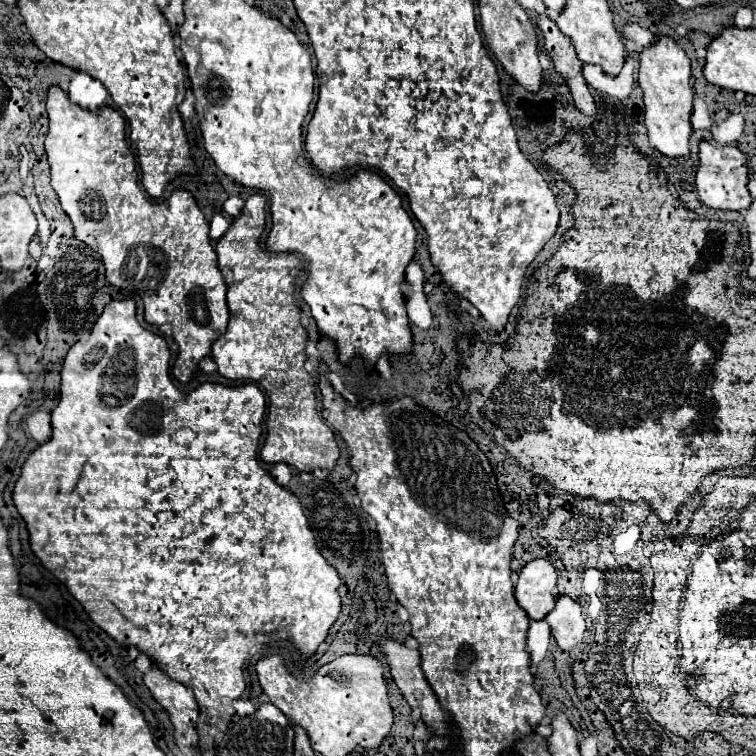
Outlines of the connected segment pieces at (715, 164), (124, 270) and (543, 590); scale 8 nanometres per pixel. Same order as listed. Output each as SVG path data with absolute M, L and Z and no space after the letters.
M701 141L699 145L699 159L701 165L695 175L695 187L697 197L703 205L723 211L745 211L753 199L747 191L747 159L737 147L723 147L723 145L711 145L707 141Z
M51 87L47 111L49 133L45 139L45 151L51 165L51 185L59 195L63 211L73 223L73 235L101 255L105 277L113 287L137 293L143 299L147 323L171 325L173 339L179 345L179 355L171 371L179 383L189 383L199 361L211 353L211 345L225 333L229 323L225 299L227 283L217 267L217 253L209 239L209 225L201 209L185 189L173 191L171 199L163 201L151 201L143 193L133 165L133 153L126 140L125 119L117 109L103 107L99 113L91 113L71 103L59 87Z
M547 559L529 561L517 577L515 599L529 619L543 619L555 605L557 571Z

